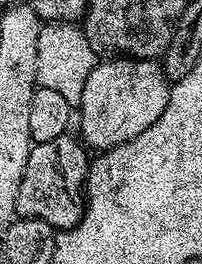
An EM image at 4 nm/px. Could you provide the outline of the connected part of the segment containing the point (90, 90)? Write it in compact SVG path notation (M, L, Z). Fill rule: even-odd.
M123 56L97 61L96 67L83 75L78 90L78 126L80 122L79 137L83 145L93 151L107 152L132 142L146 132L150 124L163 119L169 89L168 77L159 61Z

